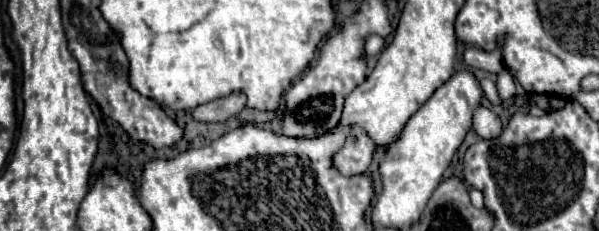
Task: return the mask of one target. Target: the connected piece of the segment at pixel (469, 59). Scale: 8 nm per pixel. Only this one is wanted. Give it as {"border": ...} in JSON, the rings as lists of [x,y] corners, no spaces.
{"border":[[[468,47],[464,53],[464,61],[466,65],[474,67],[474,69],[482,69],[488,73],[498,73],[504,69],[502,65],[502,55],[500,51],[482,51],[478,47]]]}

